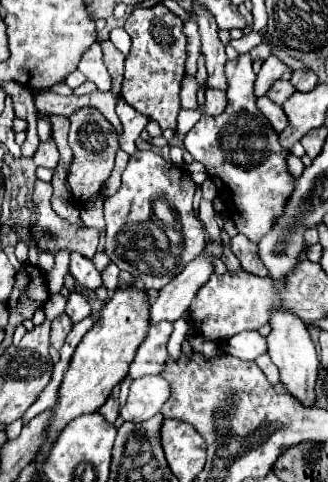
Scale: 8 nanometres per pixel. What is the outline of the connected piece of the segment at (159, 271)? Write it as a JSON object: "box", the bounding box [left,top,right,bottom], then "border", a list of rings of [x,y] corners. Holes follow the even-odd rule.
{"box":[105,151,205,289],"border":[[[135,151],[125,167],[121,189],[105,199],[105,253],[119,269],[129,271],[137,281],[141,279],[147,289],[165,287],[205,245],[203,223],[193,211],[197,185],[191,181],[191,189],[187,189],[183,185],[187,179],[185,171],[167,163],[159,153]],[[157,197],[167,199],[173,211],[173,225],[163,223],[155,215],[153,201]]]}

